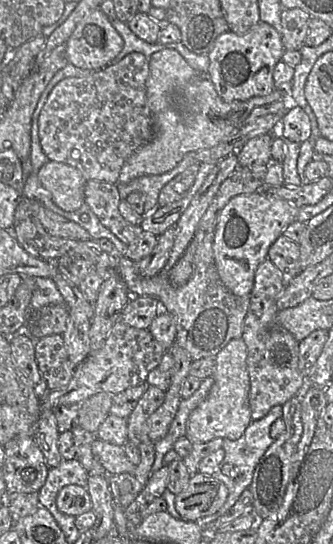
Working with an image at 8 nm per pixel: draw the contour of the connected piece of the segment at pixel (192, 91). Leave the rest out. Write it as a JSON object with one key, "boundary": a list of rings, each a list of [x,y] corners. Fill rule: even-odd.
{"boundary":[[[164,49],[153,53],[148,59],[146,96],[153,118],[154,134],[146,145],[127,159],[119,174],[119,184],[126,184],[146,175],[166,173],[175,168],[188,153],[219,144],[242,127],[254,108],[281,100],[289,92],[291,83],[283,84],[265,96],[227,102],[219,96],[208,74],[192,68],[178,51]],[[175,94],[185,97],[187,110],[181,111],[175,106],[173,101]]]}

